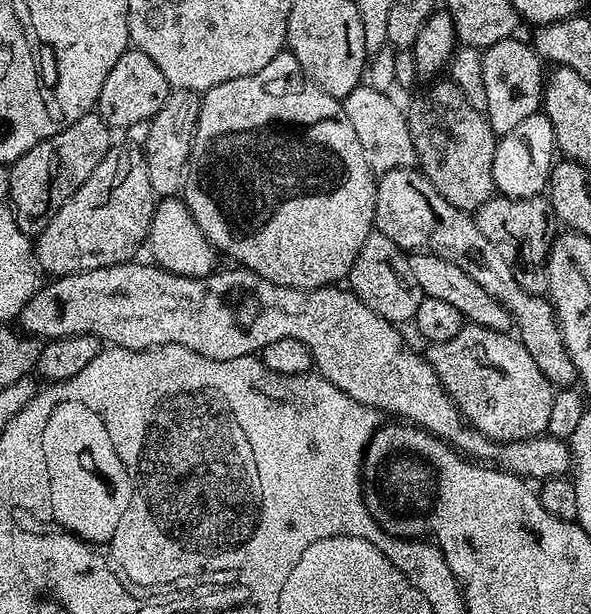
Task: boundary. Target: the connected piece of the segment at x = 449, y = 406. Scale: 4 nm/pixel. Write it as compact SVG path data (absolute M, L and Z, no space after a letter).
M153 263L138 264L96 267L92 271L53 278L49 282L51 285L43 284L38 288L20 311L16 321L21 332L39 339L92 335L115 349L155 349L161 345L183 345L188 347L188 351L196 351L196 355L204 355L213 361L261 354L262 349L276 339L300 339L300 343L304 343L312 355L314 369L324 379L340 387L344 395L377 409L379 414L395 413L398 416L395 418L405 419L411 425L428 430L467 458L493 463L497 468L515 473L523 479L564 477L571 472L570 446L565 440L539 435L526 441L501 442L488 439L476 431L463 419L461 411L444 391L429 360L406 346L405 339L398 334L399 326L376 315L376 311L369 309L355 293L345 288L293 289L272 283L250 269L241 267L219 268L207 277L181 277Z

